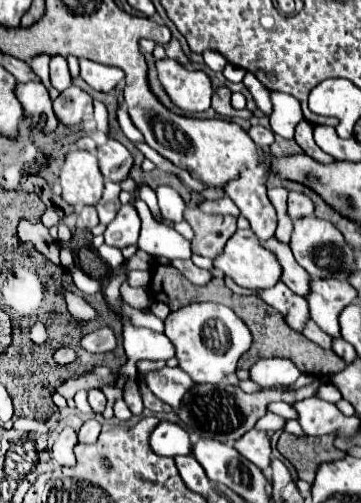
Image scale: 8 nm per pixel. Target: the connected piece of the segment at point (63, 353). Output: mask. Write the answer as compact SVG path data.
M58 348L54 352L54 362L64 366L64 364L72 364L76 360L76 352L72 348Z

